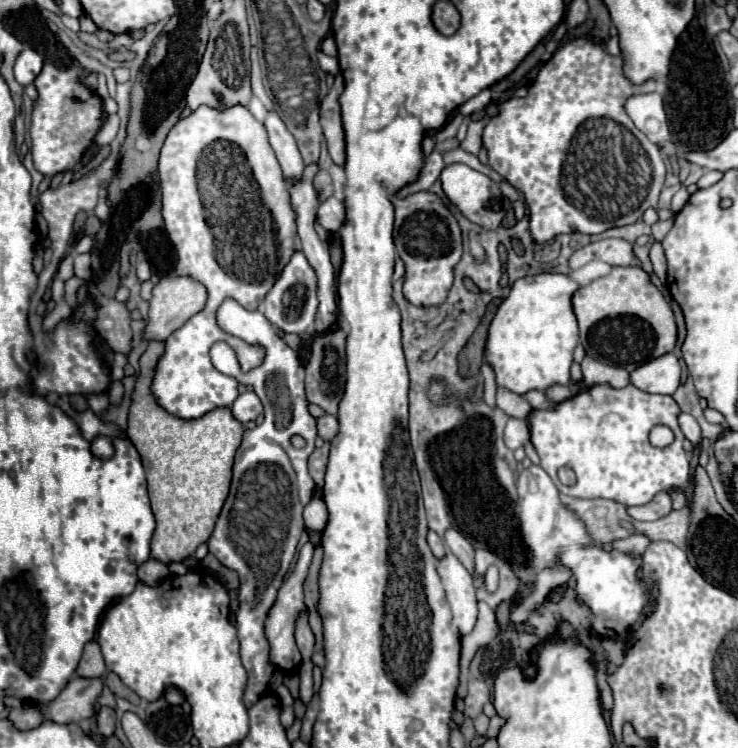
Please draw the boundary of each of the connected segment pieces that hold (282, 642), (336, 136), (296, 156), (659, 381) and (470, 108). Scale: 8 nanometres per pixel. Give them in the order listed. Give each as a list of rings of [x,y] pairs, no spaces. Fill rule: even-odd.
[[[305,543],[301,547],[301,553],[299,553],[299,559],[297,559],[293,575],[289,575],[289,579],[281,585],[277,601],[273,603],[273,607],[269,609],[269,615],[265,619],[265,637],[269,639],[269,645],[271,645],[271,659],[269,661],[275,667],[279,667],[281,671],[289,671],[289,673],[293,673],[295,669],[301,667],[301,653],[297,649],[293,631],[295,631],[295,619],[297,619],[297,615],[305,609],[305,603],[303,603],[303,581],[305,581],[311,557],[313,557],[313,545]]]
[[[337,75],[333,89],[321,101],[321,125],[323,125],[327,145],[329,145],[329,155],[333,163],[337,165],[345,163],[345,139],[343,139],[343,127],[341,127],[339,101],[337,101],[341,93],[343,93],[343,77]]]
[[[269,111],[267,119],[265,119],[265,129],[269,135],[269,143],[275,151],[275,157],[283,169],[283,175],[291,181],[299,179],[305,169],[305,163],[301,159],[301,153],[295,145],[293,135],[287,131],[285,123],[281,121],[281,117],[275,111]]]
[[[665,353],[635,371],[631,371],[631,385],[645,393],[659,393],[659,395],[673,395],[679,387],[681,379],[681,365],[673,353]]]
[[[483,89],[479,95],[471,97],[467,103],[463,103],[463,105],[459,107],[459,111],[461,111],[463,115],[471,115],[471,113],[475,113],[475,111],[485,109],[485,105],[487,105],[489,101],[491,101],[491,89]]]

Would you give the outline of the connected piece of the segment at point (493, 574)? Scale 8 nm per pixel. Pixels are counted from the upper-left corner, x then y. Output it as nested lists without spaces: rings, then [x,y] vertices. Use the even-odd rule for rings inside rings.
[[[489,567],[487,573],[485,573],[485,591],[487,593],[495,593],[497,589],[497,581],[499,581],[499,575],[497,575],[497,567]]]

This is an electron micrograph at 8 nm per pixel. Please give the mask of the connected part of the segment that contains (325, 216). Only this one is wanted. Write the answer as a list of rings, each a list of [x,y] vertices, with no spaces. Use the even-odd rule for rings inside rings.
[[[329,197],[319,203],[317,223],[327,231],[337,231],[345,219],[345,205],[339,197]]]

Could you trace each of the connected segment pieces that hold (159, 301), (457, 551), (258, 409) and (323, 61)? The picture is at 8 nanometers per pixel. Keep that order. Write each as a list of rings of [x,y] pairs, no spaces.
[[[165,277],[153,287],[153,297],[149,301],[149,321],[143,329],[143,339],[147,341],[165,341],[175,329],[179,329],[191,315],[199,313],[205,307],[207,291],[201,283],[191,277]]]
[[[449,527],[445,531],[445,545],[465,565],[465,569],[473,573],[473,545],[457,529]]]
[[[245,391],[243,395],[235,399],[235,403],[231,405],[231,411],[233,411],[233,417],[245,425],[257,419],[263,413],[263,407],[261,407],[259,397],[253,391]]]
[[[321,50],[317,54],[317,62],[320,68],[326,73],[336,75],[340,72],[340,66],[337,57],[328,56]]]

